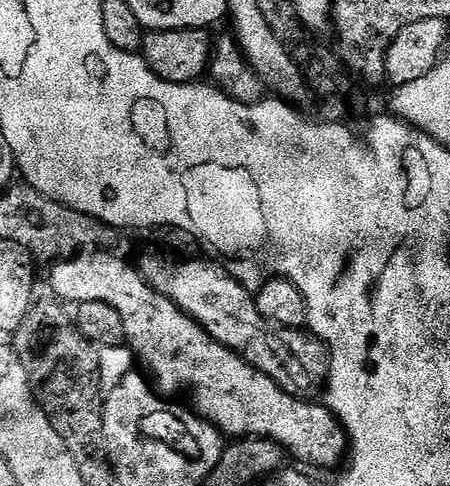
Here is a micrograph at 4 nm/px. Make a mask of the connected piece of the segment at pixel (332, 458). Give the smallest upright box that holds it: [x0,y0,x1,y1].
[48,250,349,466]

